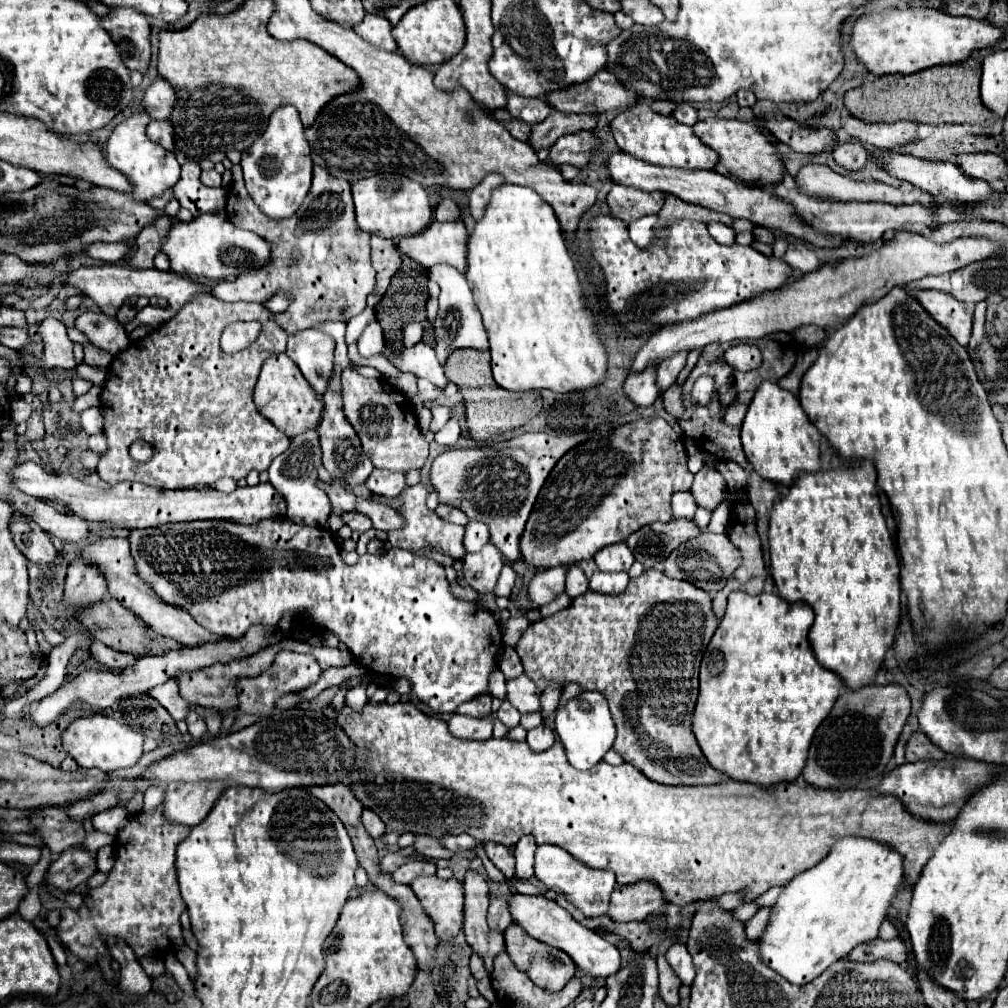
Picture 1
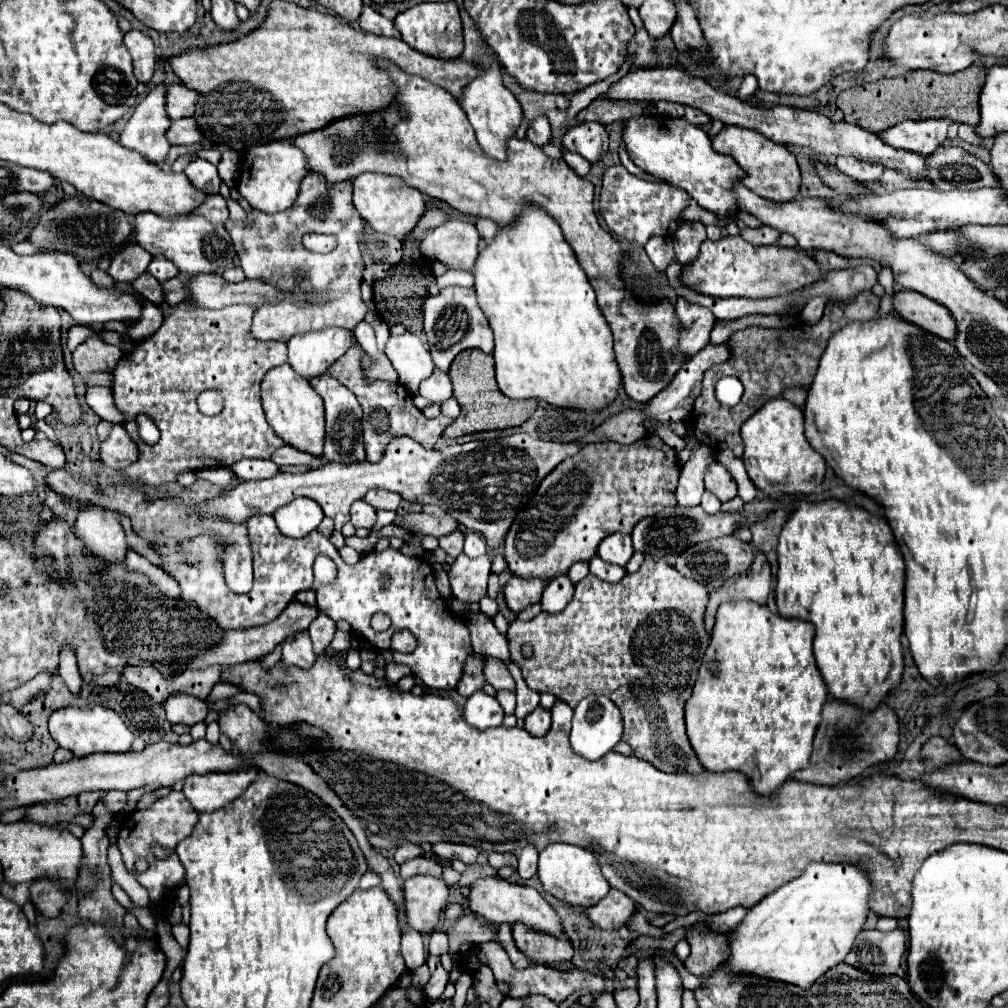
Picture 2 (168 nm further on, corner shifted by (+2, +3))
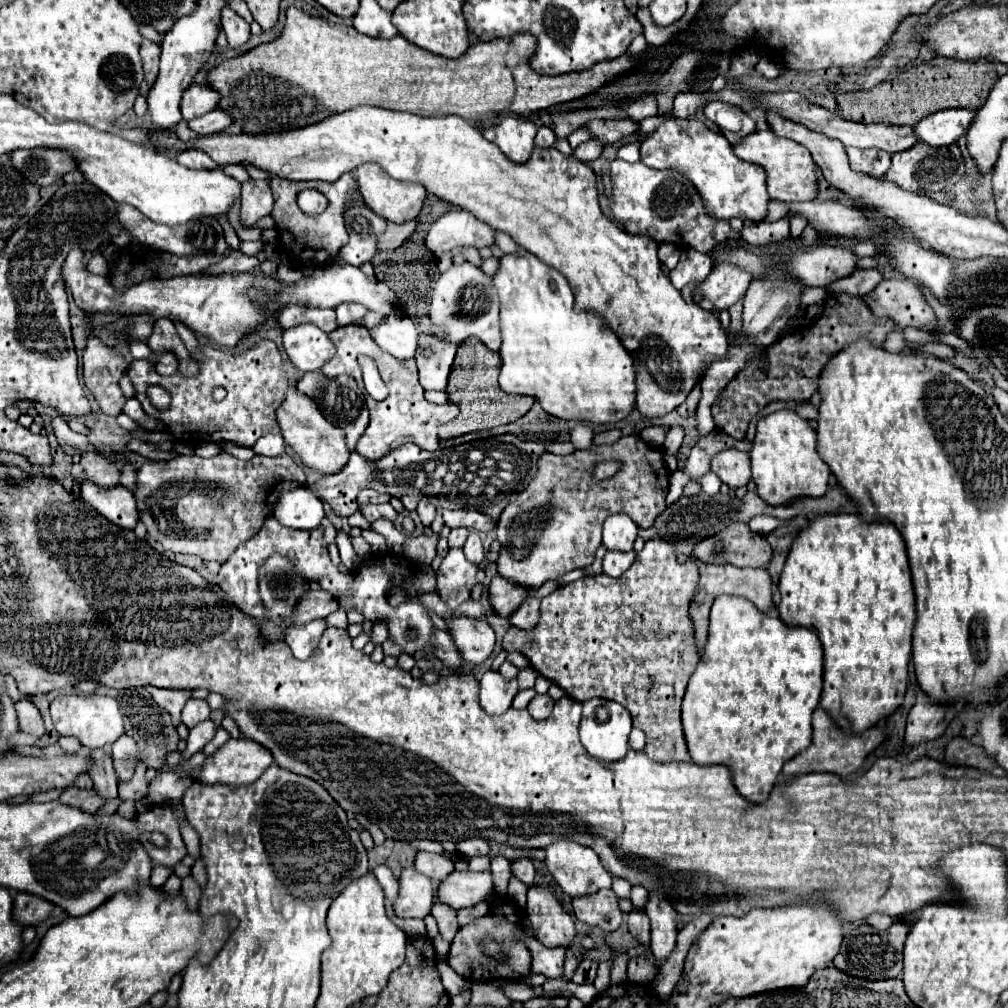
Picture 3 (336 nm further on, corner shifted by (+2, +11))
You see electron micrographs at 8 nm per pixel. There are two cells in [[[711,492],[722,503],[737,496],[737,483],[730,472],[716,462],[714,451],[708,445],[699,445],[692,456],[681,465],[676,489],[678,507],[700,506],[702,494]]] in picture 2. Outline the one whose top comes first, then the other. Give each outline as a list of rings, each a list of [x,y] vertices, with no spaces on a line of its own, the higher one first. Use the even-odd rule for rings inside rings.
[[[699,445],[692,450],[692,456],[681,465],[681,474],[676,489],[678,507],[700,506],[705,491],[704,473],[709,464],[716,461],[715,453],[708,445]]]
[[[714,461],[707,466],[703,483],[705,491],[714,494],[722,503],[737,496],[737,483],[719,462]]]

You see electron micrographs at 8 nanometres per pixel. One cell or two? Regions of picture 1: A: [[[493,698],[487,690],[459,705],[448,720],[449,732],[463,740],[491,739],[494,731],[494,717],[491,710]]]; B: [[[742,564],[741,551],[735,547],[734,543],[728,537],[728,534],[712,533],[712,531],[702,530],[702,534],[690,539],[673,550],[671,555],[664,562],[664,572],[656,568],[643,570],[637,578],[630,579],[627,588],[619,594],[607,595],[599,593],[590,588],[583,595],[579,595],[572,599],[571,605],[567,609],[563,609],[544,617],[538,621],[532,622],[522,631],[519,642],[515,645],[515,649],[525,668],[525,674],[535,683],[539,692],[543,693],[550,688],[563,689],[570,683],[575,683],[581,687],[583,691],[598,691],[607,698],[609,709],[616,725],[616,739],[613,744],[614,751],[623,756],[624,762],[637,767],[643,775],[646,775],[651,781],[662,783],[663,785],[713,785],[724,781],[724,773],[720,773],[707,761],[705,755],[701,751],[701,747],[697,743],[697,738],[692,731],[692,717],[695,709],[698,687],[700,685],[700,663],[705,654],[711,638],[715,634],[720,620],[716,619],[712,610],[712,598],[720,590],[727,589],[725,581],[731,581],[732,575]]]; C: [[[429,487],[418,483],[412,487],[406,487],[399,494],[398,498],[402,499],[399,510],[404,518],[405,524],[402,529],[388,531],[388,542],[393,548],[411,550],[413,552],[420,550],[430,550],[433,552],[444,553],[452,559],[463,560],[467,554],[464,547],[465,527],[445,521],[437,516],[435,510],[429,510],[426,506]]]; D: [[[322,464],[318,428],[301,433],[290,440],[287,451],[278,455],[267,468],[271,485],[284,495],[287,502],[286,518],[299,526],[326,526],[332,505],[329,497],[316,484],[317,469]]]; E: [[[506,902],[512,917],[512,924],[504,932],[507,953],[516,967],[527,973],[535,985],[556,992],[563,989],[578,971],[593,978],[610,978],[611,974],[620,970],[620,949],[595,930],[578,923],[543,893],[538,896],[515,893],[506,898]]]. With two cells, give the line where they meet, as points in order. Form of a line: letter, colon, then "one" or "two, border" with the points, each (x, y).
A: two, border (456, 712), (469, 716), (491, 715)
B: two, border (663, 572), (674, 578), (688, 580), (706, 590), (712, 596)
C: one
D: one
E: two, border (512, 924), (517, 924), (533, 938), (560, 948), (572, 960), (578, 970)

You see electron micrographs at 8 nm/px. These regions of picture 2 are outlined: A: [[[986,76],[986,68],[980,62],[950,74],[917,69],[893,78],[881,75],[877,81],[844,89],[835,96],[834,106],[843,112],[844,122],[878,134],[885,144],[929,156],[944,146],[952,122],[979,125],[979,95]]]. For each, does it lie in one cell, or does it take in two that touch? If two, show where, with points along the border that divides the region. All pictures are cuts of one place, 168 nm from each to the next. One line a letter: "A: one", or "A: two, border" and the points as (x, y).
A: two, border (951, 122), (946, 118), (925, 118), (920, 120), (907, 118), (877, 133)

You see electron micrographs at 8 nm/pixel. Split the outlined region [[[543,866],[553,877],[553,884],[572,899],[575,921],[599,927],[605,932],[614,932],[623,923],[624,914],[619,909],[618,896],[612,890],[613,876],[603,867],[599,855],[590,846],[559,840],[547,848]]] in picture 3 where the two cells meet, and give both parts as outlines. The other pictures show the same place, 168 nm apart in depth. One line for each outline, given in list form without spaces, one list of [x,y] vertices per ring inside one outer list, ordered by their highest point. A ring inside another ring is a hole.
[[[563,839],[544,849],[547,855],[543,866],[553,876],[553,884],[571,899],[590,896],[590,894],[595,894],[601,889],[612,889],[613,876],[603,867],[599,855],[590,846]]]
[[[612,889],[572,899],[572,913],[575,921],[588,926],[599,927],[605,932],[614,932],[623,923],[624,914],[619,909],[618,896]]]

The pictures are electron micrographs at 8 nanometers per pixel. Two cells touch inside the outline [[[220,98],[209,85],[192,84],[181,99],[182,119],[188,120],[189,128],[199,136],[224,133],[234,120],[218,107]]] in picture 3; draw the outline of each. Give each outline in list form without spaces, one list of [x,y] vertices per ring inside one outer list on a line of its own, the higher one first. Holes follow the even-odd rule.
[[[192,84],[186,89],[181,99],[182,119],[191,120],[193,117],[204,116],[218,108],[221,95],[209,85]]]
[[[218,107],[213,112],[205,113],[204,116],[193,117],[193,119],[188,120],[188,125],[199,136],[203,136],[224,133],[233,122],[233,117],[226,110]]]

